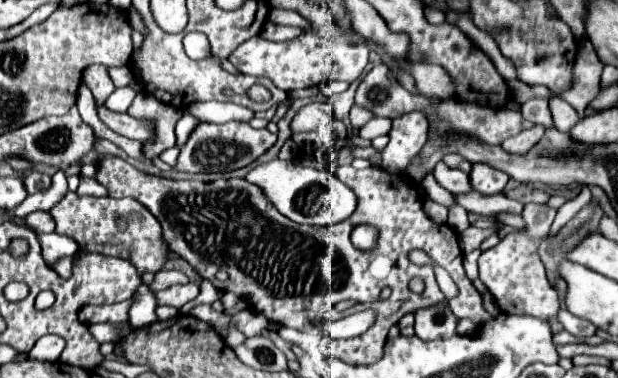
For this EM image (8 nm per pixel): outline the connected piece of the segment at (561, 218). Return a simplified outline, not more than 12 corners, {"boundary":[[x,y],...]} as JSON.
{"boundary":[[587,185],[557,210],[550,235],[557,233],[592,198]]}

